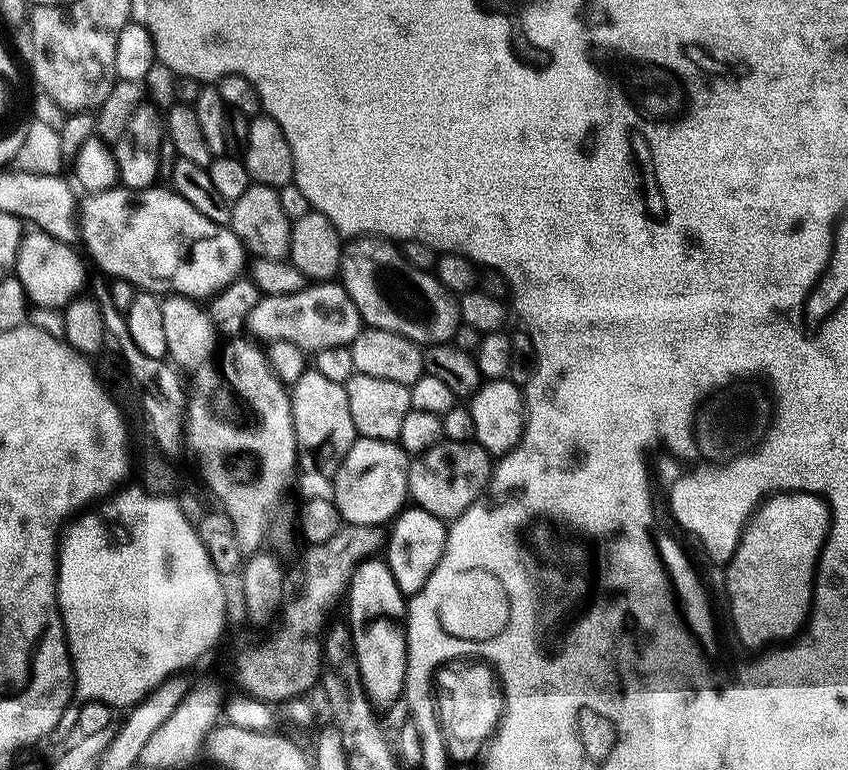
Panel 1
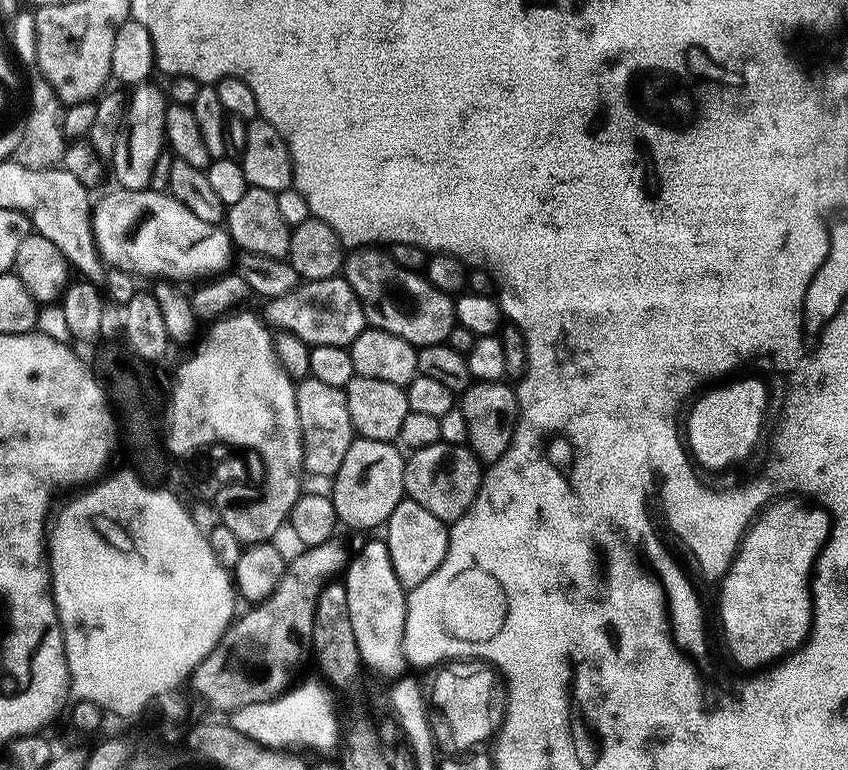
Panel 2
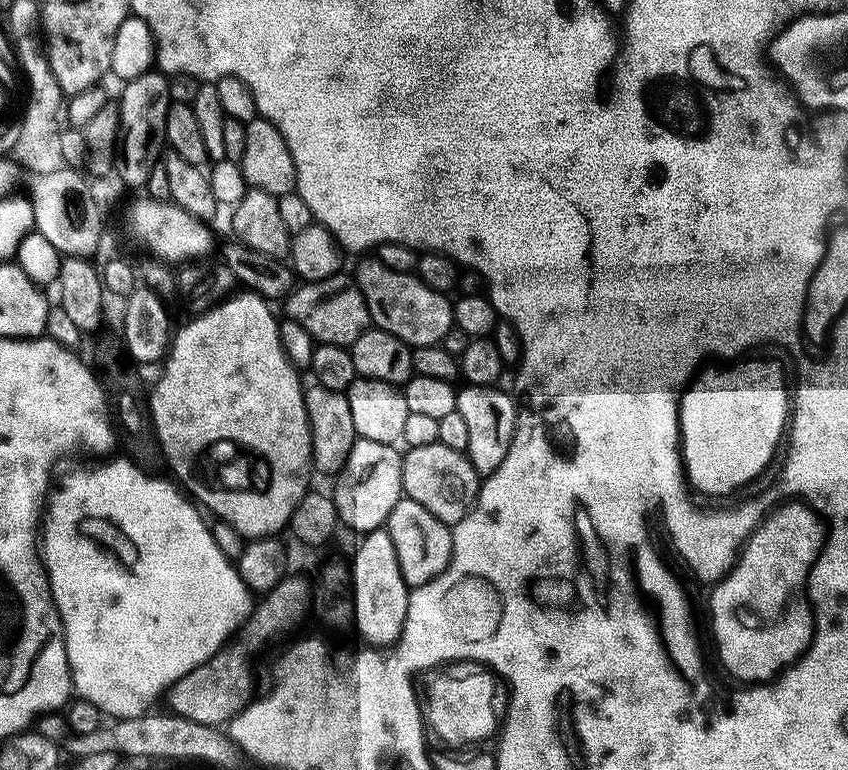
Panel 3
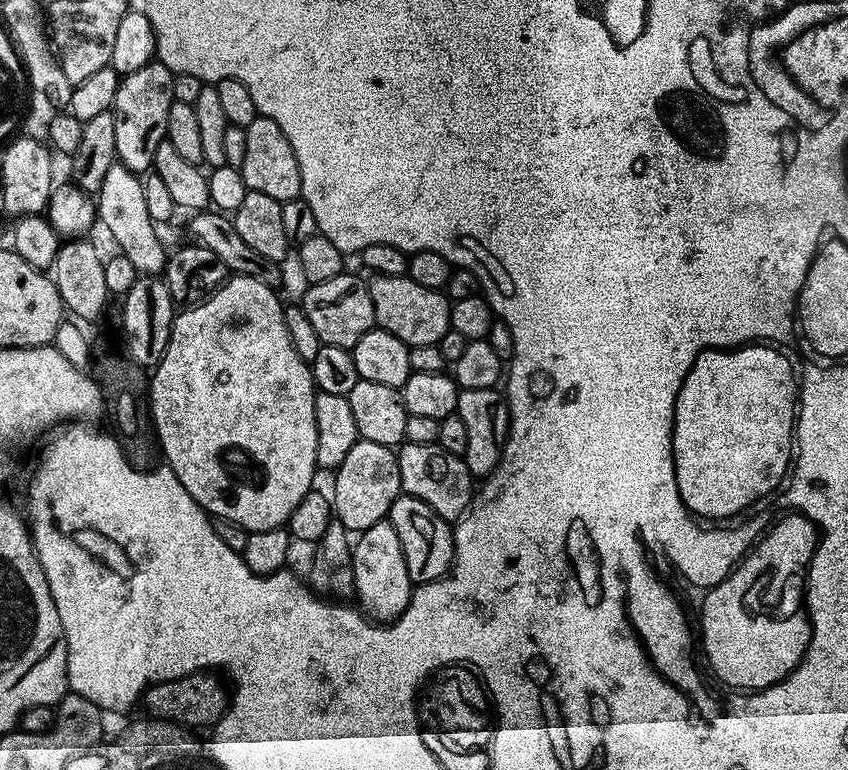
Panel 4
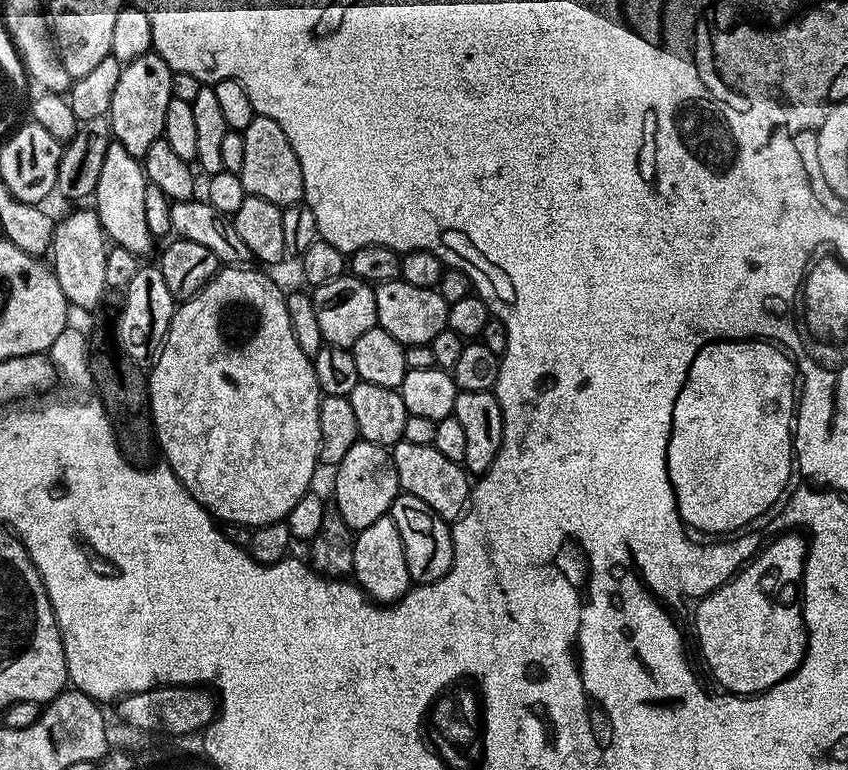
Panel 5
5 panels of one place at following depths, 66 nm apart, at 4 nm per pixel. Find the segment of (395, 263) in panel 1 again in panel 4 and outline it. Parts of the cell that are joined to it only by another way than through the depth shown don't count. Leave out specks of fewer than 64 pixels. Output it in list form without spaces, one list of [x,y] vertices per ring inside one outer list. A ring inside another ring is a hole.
[[[407,274],[403,276],[373,275],[367,281],[370,300],[376,315],[375,323],[411,347],[437,345],[450,329],[450,301],[443,291],[435,292],[418,286]]]

